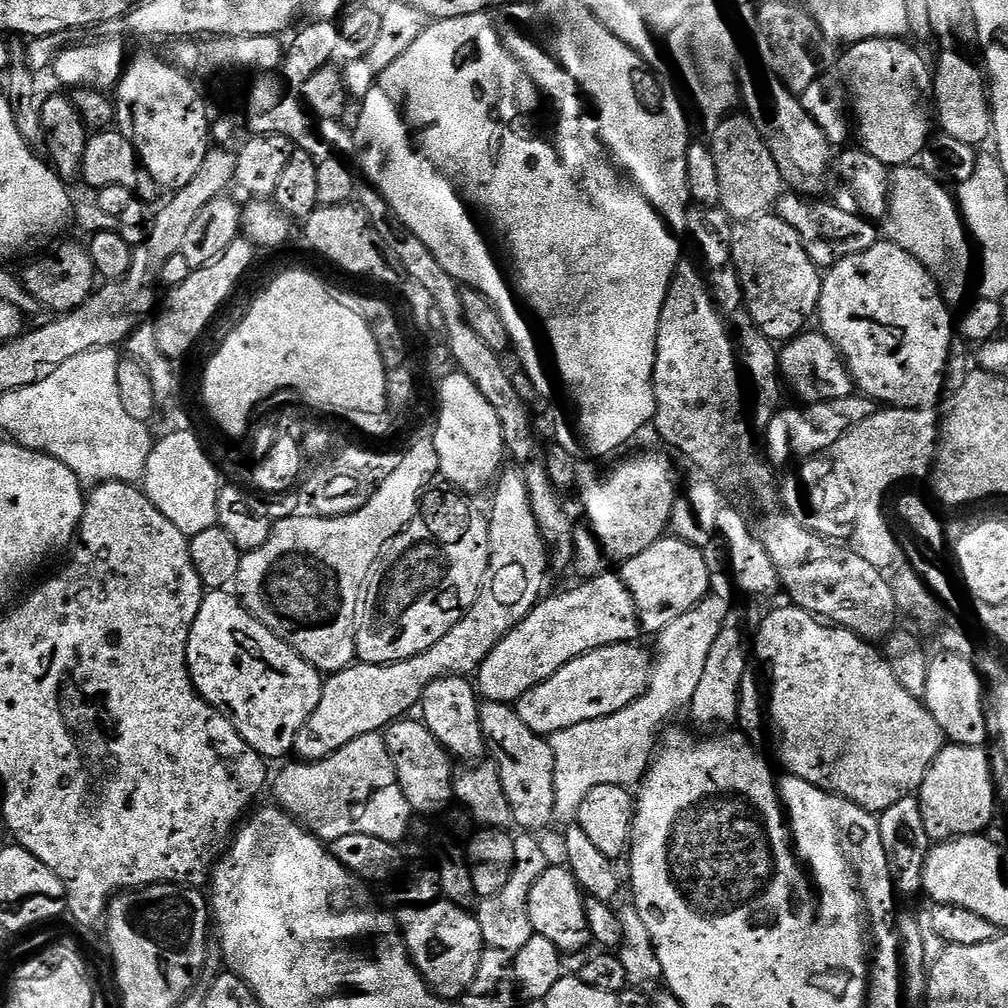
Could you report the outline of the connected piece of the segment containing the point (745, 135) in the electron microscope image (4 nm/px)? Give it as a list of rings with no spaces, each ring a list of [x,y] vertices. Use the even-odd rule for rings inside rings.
[[[736,115],[725,116],[711,129],[710,147],[714,154],[714,164],[718,166],[719,207],[733,221],[743,222],[771,213],[785,191],[786,181],[780,174],[779,166],[775,164],[765,133],[749,115]]]

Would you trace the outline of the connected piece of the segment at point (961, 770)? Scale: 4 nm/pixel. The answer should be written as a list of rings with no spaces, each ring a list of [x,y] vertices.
[[[945,743],[934,758],[918,793],[922,822],[929,841],[955,840],[958,836],[975,836],[994,820],[997,773],[992,773],[992,760],[987,747],[978,744]]]

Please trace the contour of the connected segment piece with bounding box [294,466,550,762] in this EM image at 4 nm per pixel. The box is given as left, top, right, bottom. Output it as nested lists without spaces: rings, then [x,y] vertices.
[[[505,467],[495,481],[496,497],[492,500],[492,512],[488,516],[488,533],[490,534],[490,562],[488,572],[484,575],[484,584],[480,587],[478,598],[470,610],[466,610],[464,617],[454,626],[454,630],[446,633],[430,650],[418,654],[409,660],[399,660],[393,664],[362,664],[353,662],[340,672],[333,672],[324,680],[324,689],[320,695],[318,706],[314,706],[314,714],[298,730],[298,738],[294,749],[295,755],[301,761],[311,762],[321,760],[354,742],[354,738],[362,738],[366,734],[374,734],[394,723],[395,720],[407,717],[412,707],[419,705],[424,699],[426,686],[443,676],[471,677],[479,673],[482,662],[518,626],[518,622],[525,620],[532,609],[540,603],[545,595],[544,583],[550,573],[550,557],[548,548],[544,545],[542,534],[538,530],[538,522],[534,522],[534,510],[530,510],[530,498],[526,490],[523,471],[519,467]]]

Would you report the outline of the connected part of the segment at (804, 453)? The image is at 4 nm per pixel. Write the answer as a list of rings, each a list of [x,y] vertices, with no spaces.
[[[853,394],[839,396],[833,400],[819,400],[813,404],[800,404],[795,406],[796,408],[781,407],[770,418],[762,436],[763,443],[764,440],[768,443],[767,459],[778,466],[778,464],[788,464],[791,460],[802,462],[807,458],[819,457],[835,449],[844,431],[850,430],[852,426],[858,425],[858,422],[870,418],[877,412],[878,404],[875,402],[877,403],[875,399],[867,395]]]

